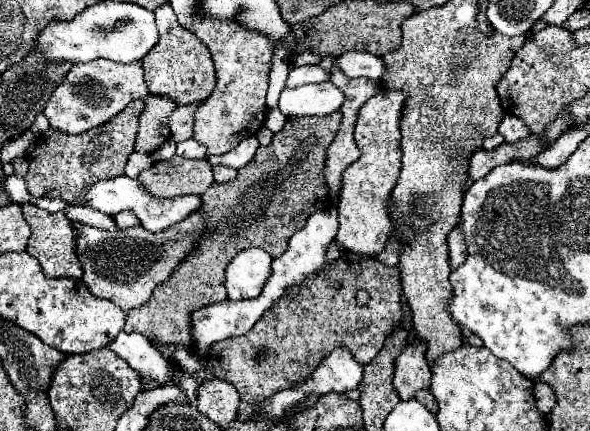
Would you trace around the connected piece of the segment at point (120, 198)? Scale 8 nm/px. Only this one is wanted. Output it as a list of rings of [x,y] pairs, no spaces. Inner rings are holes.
[[[119,176],[113,180],[93,184],[93,188],[85,192],[85,200],[91,208],[101,210],[107,216],[115,216],[119,212],[131,210],[141,220],[141,226],[149,232],[159,232],[171,224],[177,224],[201,208],[201,196],[197,194],[187,194],[187,196],[177,196],[177,198],[157,198],[157,196],[151,196],[137,178],[129,178],[129,176]]]

